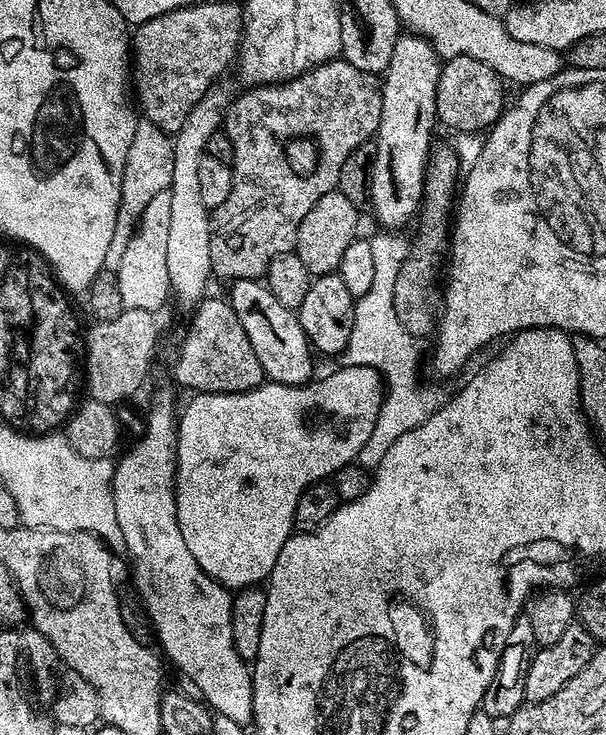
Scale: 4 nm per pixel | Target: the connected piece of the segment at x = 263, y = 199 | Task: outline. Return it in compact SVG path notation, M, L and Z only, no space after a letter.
M343 58L328 60L325 64L314 66L308 72L303 72L301 76L295 76L292 80L283 84L262 84L249 87L249 92L241 94L237 100L233 99L226 109L226 115L222 120L223 131L227 132L230 142L233 143L232 169L232 189L230 198L222 202L220 208L215 209L211 217L210 226L210 262L212 263L212 276L215 279L231 282L233 280L260 280L265 275L274 258L278 254L286 254L296 247L296 227L302 222L306 214L310 214L310 206L322 198L322 194L330 194L337 191L340 182L340 171L342 162L358 146L369 143L375 137L378 130L378 122L382 118L382 94L380 93L381 81L375 72L363 72L358 70L358 66L350 66Z

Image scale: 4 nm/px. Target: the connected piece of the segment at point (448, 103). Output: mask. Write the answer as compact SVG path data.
M459 56L444 60L440 65L440 77L436 83L436 118L441 125L453 128L453 133L478 132L483 133L492 127L504 113L506 100L504 101L505 81L486 62L478 62L478 58Z

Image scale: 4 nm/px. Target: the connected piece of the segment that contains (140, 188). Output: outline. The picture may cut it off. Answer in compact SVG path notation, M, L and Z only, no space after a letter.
M137 119L134 138L130 142L130 154L126 154L126 166L122 178L122 194L118 202L118 222L114 226L114 238L110 238L110 247L106 250L104 266L116 272L122 262L126 246L130 238L136 233L136 225L142 218L142 210L157 194L168 191L170 182L174 178L174 140L167 136L155 120Z

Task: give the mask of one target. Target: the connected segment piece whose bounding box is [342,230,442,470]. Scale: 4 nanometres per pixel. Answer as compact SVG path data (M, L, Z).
M380 230L377 236L371 237L374 253L374 282L370 290L362 294L355 301L353 310L353 326L350 330L348 345L342 353L345 365L370 366L380 373L385 385L384 401L378 410L378 422L374 426L374 434L362 446L358 457L361 468L375 470L386 458L386 450L402 438L414 426L422 426L430 414L440 409L442 396L432 388L423 388L416 377L416 367L420 364L420 348L417 337L404 329L402 322L398 322L398 314L394 310L394 282L398 278L398 270L402 262L406 262L410 247L409 237L396 230Z

